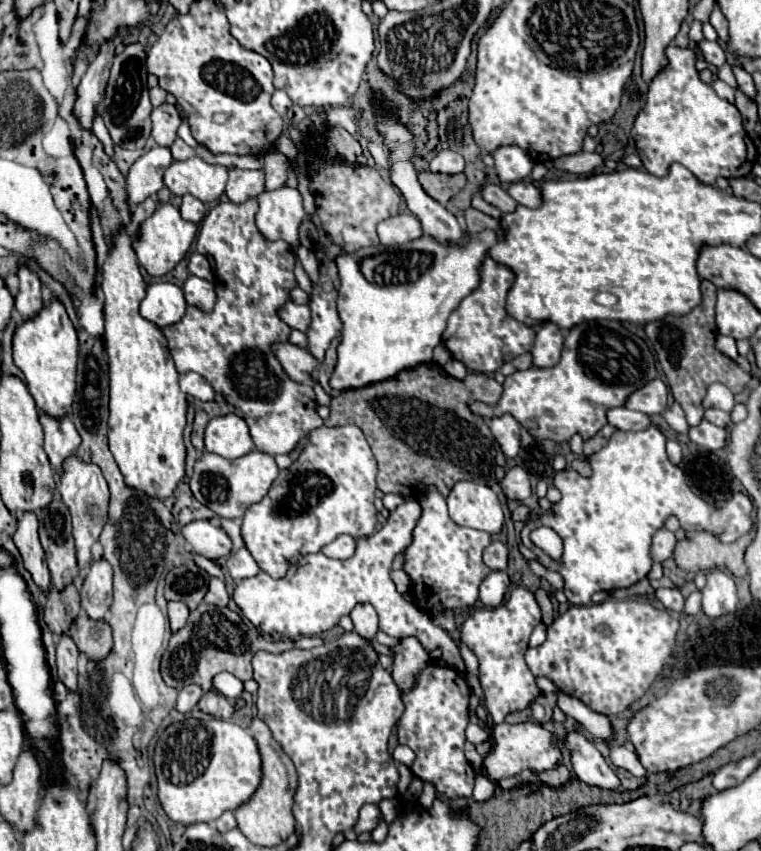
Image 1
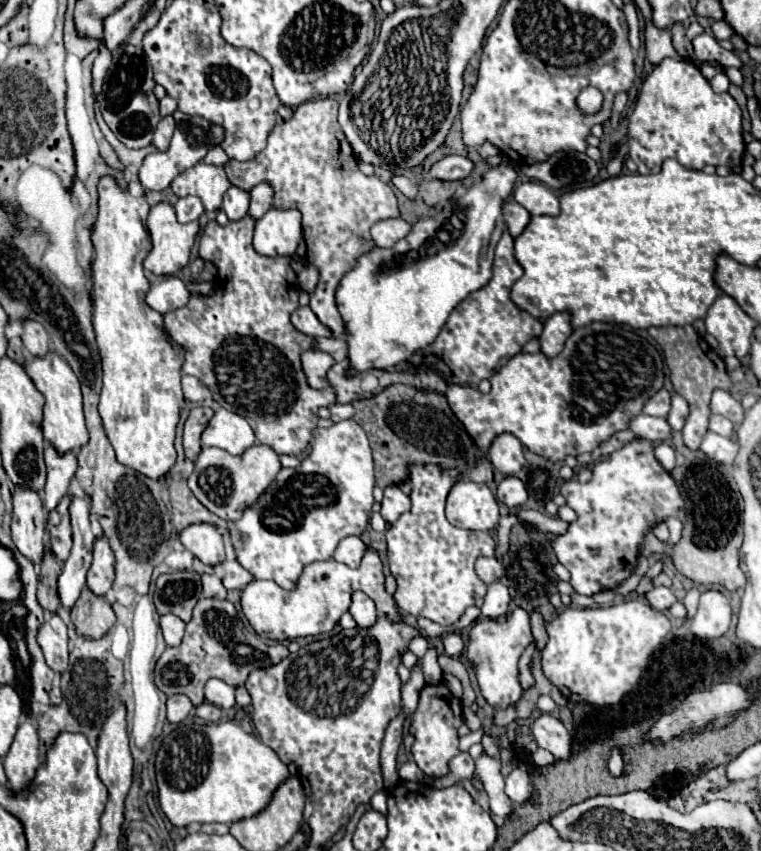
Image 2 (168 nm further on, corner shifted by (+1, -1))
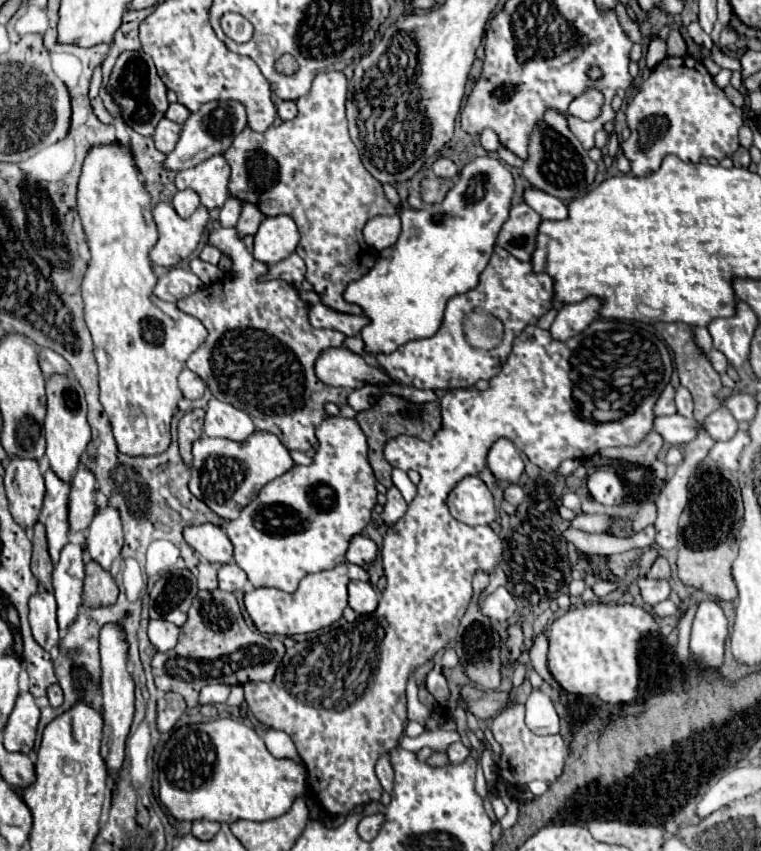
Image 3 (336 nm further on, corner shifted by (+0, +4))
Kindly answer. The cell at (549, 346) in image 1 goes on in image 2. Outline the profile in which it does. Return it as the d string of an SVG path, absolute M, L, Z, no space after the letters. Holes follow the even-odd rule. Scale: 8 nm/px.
M558 312L558 314L550 316L544 322L544 330L540 334L542 354L548 358L558 356L570 334L572 334L572 326L570 326L570 314L568 312Z

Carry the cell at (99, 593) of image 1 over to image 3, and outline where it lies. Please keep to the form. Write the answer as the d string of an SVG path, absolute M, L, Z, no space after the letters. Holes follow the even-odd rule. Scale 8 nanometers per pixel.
M111 505L97 509L87 529L87 549L91 557L103 569L109 569L113 559L121 553L121 547L123 547L123 529L119 511Z

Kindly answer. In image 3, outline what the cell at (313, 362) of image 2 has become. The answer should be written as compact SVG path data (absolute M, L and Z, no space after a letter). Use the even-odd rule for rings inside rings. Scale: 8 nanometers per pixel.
M343 347L323 351L317 359L315 371L323 383L347 389L357 389L361 383L377 383L377 387L393 383L383 369L367 365L361 355Z

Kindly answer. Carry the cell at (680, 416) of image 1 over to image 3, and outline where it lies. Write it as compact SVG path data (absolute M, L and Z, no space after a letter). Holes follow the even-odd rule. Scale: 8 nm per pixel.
M679 387L675 393L675 403L677 403L677 413L683 417L693 417L693 399L691 393L685 387Z

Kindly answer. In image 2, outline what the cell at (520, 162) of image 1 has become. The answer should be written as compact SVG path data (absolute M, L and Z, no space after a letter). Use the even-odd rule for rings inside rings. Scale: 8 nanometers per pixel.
M504 158L496 168L490 168L484 174L484 186L472 186L464 196L460 196L456 208L452 210L448 220L420 220L414 224L410 236L400 240L398 256L404 254L406 260L394 260L392 266L414 266L414 268L382 268L382 248L374 248L368 254L356 258L356 266L350 268L342 276L342 290L336 290L336 306L346 326L348 336L348 374L354 376L366 370L390 370L402 362L408 362L416 350L426 348L436 340L438 332L446 324L450 312L456 308L460 300L468 294L480 290L492 278L492 260L496 242L504 230L502 218L502 202L510 196L514 182L518 178L516 164Z

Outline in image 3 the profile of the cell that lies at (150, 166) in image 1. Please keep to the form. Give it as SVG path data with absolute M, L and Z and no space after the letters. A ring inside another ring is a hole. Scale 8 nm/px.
M209 101L205 103L197 113L191 113L189 119L183 125L181 137L177 147L167 155L165 167L173 171L195 167L197 163L223 153L235 139L235 125L237 133L241 133L247 127L247 113L243 103L221 103L221 101Z

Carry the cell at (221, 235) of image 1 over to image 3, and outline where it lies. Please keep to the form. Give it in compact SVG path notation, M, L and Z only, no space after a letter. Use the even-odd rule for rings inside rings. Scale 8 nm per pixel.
M221 227L221 229L213 229L209 233L209 243L233 259L233 269L237 271L237 277L231 281L223 281L223 285L201 287L197 293L177 301L177 307L181 311L201 319L209 331L203 345L187 359L187 367L207 383L207 387L211 389L211 393L217 399L245 411L253 419L259 419L259 421L253 421L259 431L275 433L287 449L297 449L297 451L305 453L305 451L317 447L315 429L325 417L325 403L331 401L337 405L345 405L345 401L347 401L349 391L345 387L325 385L315 375L317 357L325 349L341 347L345 341L345 335L341 331L333 331L333 329L315 329L309 323L309 305L299 297L297 289L293 289L289 283L285 283L285 281L259 283L257 281L257 275L267 271L267 265L257 263L251 257L245 257L245 255L251 255L253 237L239 237L235 229ZM241 259L255 261L255 275L251 273L253 269L241 265Z

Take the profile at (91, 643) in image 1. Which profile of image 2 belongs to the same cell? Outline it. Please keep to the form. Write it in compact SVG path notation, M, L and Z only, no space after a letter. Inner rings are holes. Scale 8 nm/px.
M84 588L80 600L76 600L70 610L70 620L84 638L98 640L114 626L116 616L106 598L98 598L88 588Z

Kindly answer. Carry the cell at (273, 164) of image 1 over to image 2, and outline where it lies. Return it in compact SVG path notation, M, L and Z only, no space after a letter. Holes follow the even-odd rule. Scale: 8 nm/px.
M260 182L256 188L252 188L250 196L252 196L252 200L250 200L250 210L248 210L248 212L250 212L254 218L260 218L260 216L272 206L272 196L274 196L272 184Z

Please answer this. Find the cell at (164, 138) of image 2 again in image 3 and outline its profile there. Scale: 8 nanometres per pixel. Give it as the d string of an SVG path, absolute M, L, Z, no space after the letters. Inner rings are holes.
M161 119L157 129L155 129L155 147L157 151L161 153L171 153L179 141L179 133L181 133L181 127L169 119Z

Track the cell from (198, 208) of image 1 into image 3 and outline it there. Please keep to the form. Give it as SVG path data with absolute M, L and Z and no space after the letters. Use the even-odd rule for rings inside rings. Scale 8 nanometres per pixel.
M183 189L183 191L177 191L175 195L173 195L173 207L175 207L175 211L183 217L183 219L187 219L201 203L199 203L199 195L195 193L195 191L189 191L189 189Z

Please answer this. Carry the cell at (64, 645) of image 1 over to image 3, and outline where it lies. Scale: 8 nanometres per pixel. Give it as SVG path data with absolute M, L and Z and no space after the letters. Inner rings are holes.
M39 589L29 599L29 623L33 629L35 641L49 651L53 645L59 643L59 629L57 629L57 605L51 591Z

